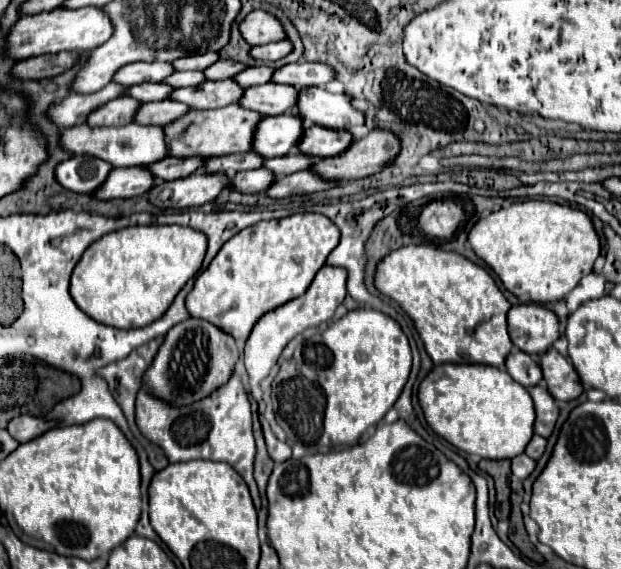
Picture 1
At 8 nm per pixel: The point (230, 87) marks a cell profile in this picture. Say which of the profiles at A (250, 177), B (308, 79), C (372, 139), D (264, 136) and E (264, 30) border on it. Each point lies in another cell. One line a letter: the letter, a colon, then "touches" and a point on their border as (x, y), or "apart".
A: apart
B: apart
C: apart
D: apart
E: apart

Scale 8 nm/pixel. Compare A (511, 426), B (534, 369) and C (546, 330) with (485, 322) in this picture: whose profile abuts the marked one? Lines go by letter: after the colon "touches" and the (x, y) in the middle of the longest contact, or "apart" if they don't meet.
A: touches (471, 363)
B: touches (507, 357)
C: touches (507, 327)

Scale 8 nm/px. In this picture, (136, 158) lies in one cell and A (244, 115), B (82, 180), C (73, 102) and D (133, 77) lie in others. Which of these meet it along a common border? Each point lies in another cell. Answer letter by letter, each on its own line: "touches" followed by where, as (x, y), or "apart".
A: touches (167, 139)
B: touches (95, 157)
C: touches (74, 125)
D: apart

